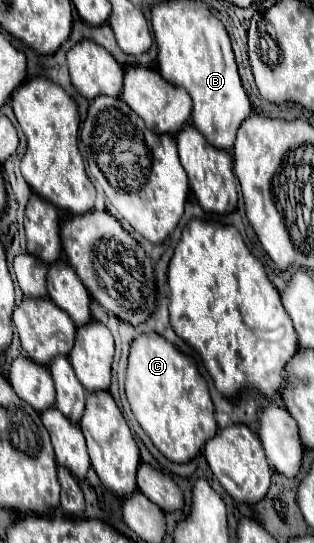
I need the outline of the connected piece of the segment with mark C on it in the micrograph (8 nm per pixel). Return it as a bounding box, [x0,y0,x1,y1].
[125,333,217,463]

